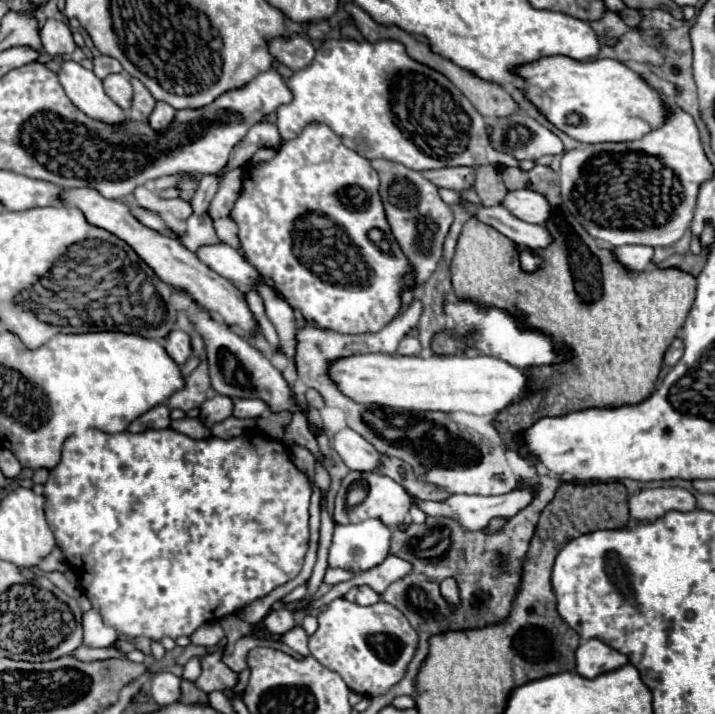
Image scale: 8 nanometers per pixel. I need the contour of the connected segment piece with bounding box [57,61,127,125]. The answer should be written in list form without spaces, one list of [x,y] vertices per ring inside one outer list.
[[[61,61],[57,77],[71,103],[85,115],[111,125],[127,121],[123,109],[107,97],[101,79],[93,71],[81,67],[75,61]]]

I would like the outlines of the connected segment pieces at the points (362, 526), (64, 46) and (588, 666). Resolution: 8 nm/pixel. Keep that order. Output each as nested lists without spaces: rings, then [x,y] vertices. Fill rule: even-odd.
[[[377,519],[355,525],[337,525],[329,549],[329,567],[343,567],[353,573],[379,565],[391,545],[391,527]]]
[[[47,19],[47,23],[43,25],[41,41],[43,41],[43,49],[51,57],[71,55],[75,51],[75,47],[77,47],[69,27],[65,23],[61,23],[61,21],[55,21],[55,19]]]
[[[599,639],[581,641],[577,647],[577,653],[575,653],[577,673],[585,679],[595,679],[597,675],[615,671],[627,663],[629,663],[627,655],[611,649],[609,645],[605,645]]]

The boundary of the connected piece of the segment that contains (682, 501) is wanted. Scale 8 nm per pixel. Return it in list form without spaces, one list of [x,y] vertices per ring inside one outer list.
[[[683,487],[643,489],[629,497],[629,511],[635,521],[655,521],[667,511],[693,511],[695,497]]]

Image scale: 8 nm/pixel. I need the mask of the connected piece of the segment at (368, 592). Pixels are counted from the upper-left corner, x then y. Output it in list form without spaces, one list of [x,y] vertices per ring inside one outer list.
[[[359,587],[359,591],[357,591],[357,605],[369,607],[369,605],[375,605],[379,599],[381,597],[371,587]]]

